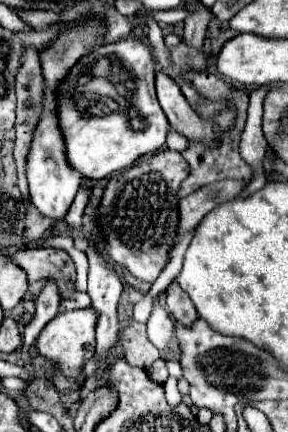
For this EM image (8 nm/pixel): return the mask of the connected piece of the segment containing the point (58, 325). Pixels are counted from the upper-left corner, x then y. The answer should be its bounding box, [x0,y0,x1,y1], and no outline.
[37,307,99,383]

